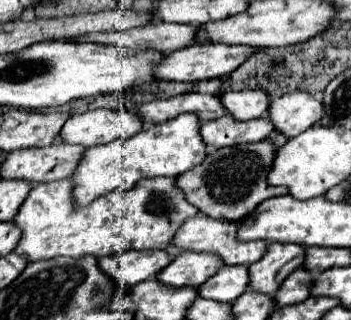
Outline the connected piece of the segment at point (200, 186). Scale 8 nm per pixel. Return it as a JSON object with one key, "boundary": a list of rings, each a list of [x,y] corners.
{"boundary":[[[270,139],[244,143],[236,147],[212,149],[204,163],[176,177],[176,185],[186,193],[186,199],[204,215],[224,221],[240,221],[250,215],[264,199],[288,193],[288,187],[268,185],[268,171],[276,157],[276,147]]]}

